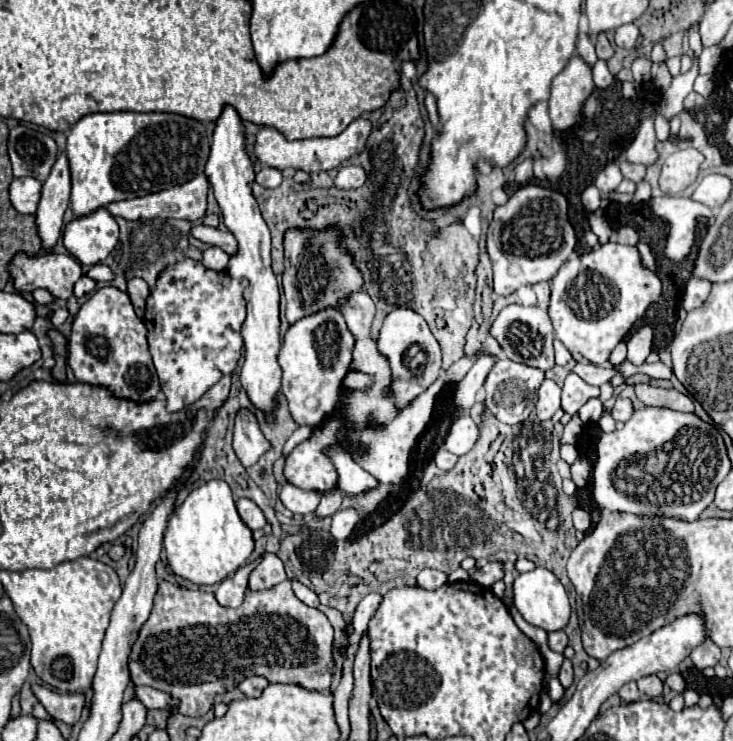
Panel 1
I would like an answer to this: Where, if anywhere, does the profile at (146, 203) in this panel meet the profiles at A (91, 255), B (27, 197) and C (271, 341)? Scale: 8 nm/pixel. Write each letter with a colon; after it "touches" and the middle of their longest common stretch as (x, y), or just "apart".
A: touches (109, 212)
B: apart
C: touches (207, 181)

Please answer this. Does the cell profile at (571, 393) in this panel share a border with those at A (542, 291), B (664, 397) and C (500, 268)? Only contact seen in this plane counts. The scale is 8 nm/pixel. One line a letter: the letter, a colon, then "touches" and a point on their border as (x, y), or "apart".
A: apart
B: apart
C: apart

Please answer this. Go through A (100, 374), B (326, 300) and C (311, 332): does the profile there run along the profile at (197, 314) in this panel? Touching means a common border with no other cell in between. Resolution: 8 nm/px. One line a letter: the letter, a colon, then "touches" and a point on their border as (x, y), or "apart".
A: touches (151, 356)
B: apart
C: apart

